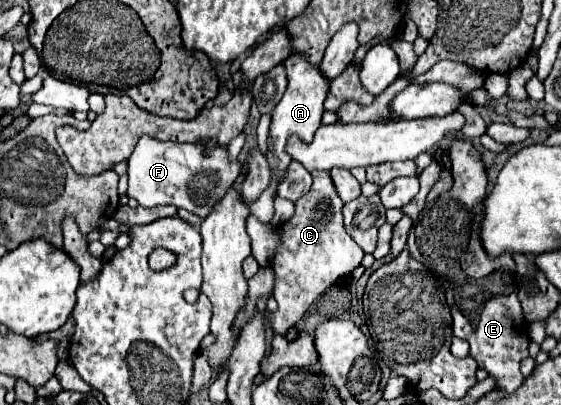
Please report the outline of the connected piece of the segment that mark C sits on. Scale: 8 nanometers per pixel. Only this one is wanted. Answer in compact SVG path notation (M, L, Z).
M315 170L311 176L311 190L295 202L295 214L279 228L281 242L271 260L271 268L275 272L273 298L277 300L279 308L269 316L269 326L277 334L287 334L287 330L305 316L309 306L329 286L333 286L339 276L351 274L351 270L355 270L363 260L363 250L343 228L343 202L333 188L329 172Z

